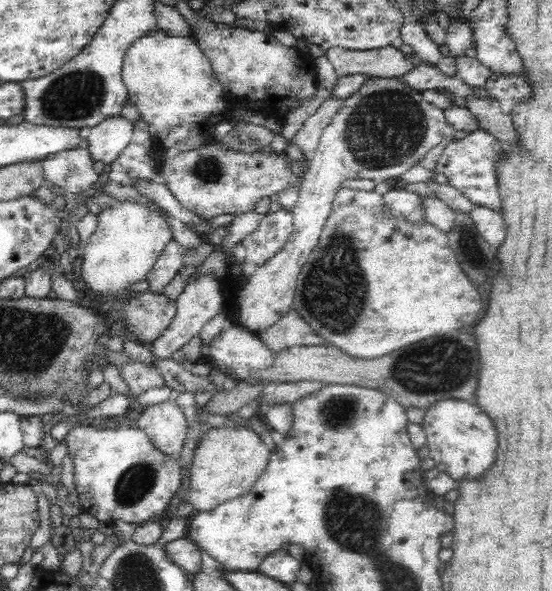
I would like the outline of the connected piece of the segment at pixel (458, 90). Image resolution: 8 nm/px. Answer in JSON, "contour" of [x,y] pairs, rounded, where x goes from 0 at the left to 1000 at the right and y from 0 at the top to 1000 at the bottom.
{"contour":[[[754,102],[750,118],[728,129],[728,139],[736,146],[746,146],[746,152],[768,159],[772,152],[790,152],[804,149],[812,162],[830,162],[830,166],[855,166],[866,162],[870,169],[891,169],[891,162],[880,156],[880,149],[862,149],[862,146],[844,146],[830,129],[808,129],[793,118],[793,112],[779,112],[775,105]]]}

